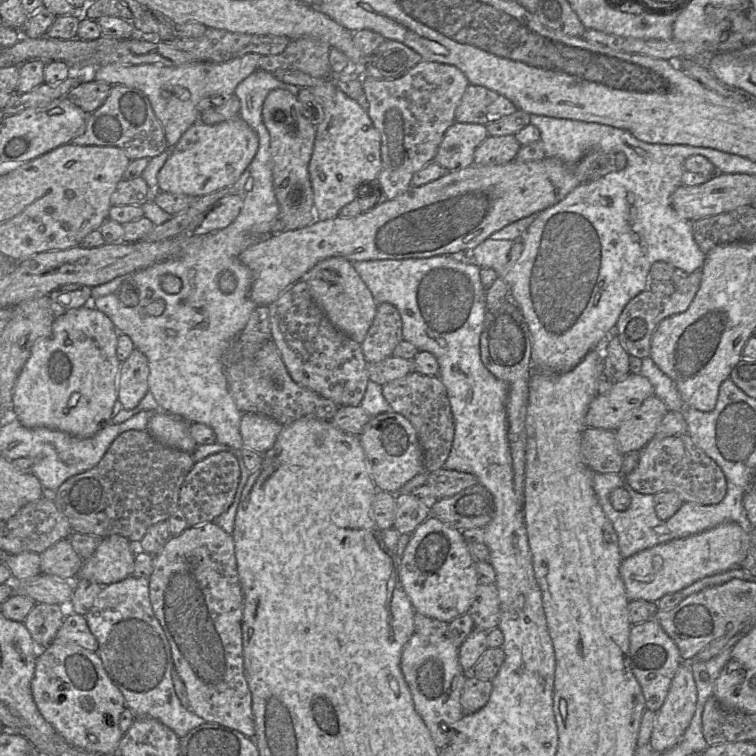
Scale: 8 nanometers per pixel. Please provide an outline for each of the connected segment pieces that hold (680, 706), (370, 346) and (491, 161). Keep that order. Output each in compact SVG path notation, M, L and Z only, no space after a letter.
M682 662L674 675L661 708L655 712L650 738L659 753L674 747L683 737L696 710L697 688L689 662Z
M390 303L378 304L373 322L361 343L366 361L380 362L392 356L402 340L402 320L398 310Z
M515 135L490 136L476 148L474 164L503 165L515 160L521 145Z

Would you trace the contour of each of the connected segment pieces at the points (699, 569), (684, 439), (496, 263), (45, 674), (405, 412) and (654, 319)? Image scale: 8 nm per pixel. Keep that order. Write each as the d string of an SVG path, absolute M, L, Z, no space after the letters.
M726 522L685 538L671 540L624 558L620 565L627 597L657 602L665 595L679 592L694 582L734 567L740 567L752 543L752 528Z
M689 434L654 438L640 451L638 465L625 478L626 483L639 493L655 495L674 491L684 503L718 504L727 492L722 469L693 442Z
M487 238L470 252L470 261L481 269L493 269L503 278L509 264L509 253L514 241Z
M53 640L40 651L31 692L44 719L75 748L92 753L117 753L123 736L119 717L126 708L125 699L110 680L98 654L65 640Z
M412 372L382 385L382 394L392 412L404 416L414 427L422 449L425 471L443 468L452 447L455 424L446 387L439 377Z
M702 268L688 275L688 280L683 287L675 290L670 296L662 296L646 289L635 296L623 309L615 328L625 351L639 359L650 357L651 339L658 324L667 317L685 312L692 303L699 290L702 277Z

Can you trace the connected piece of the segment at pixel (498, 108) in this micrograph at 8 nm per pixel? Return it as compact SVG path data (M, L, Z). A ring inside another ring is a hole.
M469 85L456 110L455 121L486 125L517 111L506 97L483 86Z

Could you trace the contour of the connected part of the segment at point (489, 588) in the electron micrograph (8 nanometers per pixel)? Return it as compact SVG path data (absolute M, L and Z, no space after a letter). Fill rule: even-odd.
M479 584L475 599L467 612L474 628L489 631L497 628L500 620L501 604L495 584Z

